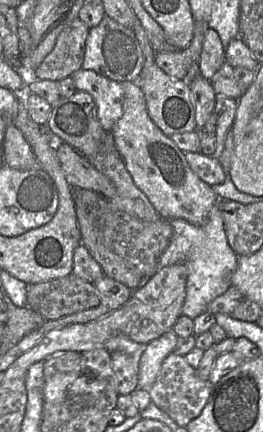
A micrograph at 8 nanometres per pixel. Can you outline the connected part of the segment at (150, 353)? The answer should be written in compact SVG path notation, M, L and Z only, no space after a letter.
M171 329L145 346L139 362L138 387L149 390L164 359L174 351L178 336Z

